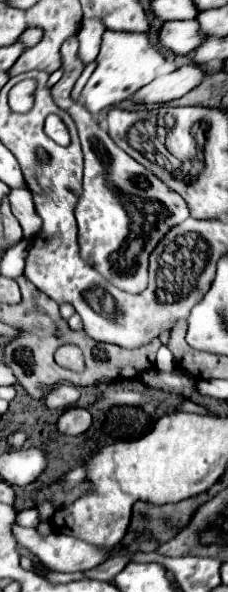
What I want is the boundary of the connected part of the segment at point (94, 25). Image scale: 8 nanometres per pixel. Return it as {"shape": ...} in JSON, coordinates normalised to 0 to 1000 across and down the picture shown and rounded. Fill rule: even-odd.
{"shape":[[[421,32],[360,35],[360,49],[342,52],[342,66],[351,66],[351,100],[377,110],[421,100],[456,52],[465,52],[465,46],[447,42],[447,35],[421,35]]]}

